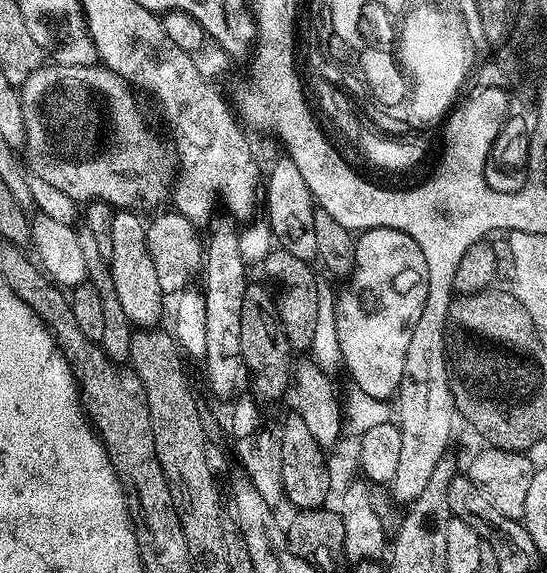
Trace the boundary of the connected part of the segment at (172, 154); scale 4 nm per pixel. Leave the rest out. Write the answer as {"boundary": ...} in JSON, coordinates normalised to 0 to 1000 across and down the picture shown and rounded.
{"boundary":[[[80,112],[38,157],[55,302],[112,328],[132,354],[197,353],[203,363],[263,370],[307,351],[327,277],[318,253],[269,222],[245,161],[241,145],[186,112]]]}

